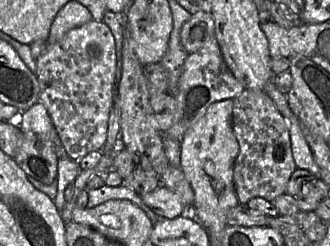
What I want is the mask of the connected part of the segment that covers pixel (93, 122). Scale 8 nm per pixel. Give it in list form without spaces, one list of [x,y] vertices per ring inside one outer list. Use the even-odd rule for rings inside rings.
[[[94,19],[70,30],[57,43],[48,44],[36,59],[39,100],[44,103],[68,156],[80,160],[92,151],[100,151],[107,138],[112,89],[116,74],[116,45],[109,27]]]

